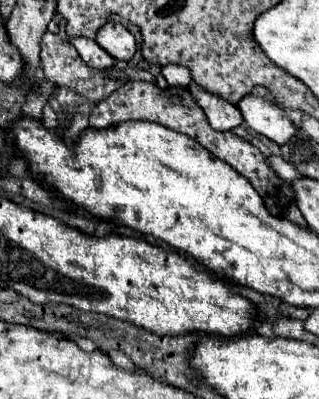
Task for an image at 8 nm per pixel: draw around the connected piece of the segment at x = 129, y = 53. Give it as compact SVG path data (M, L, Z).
M108 22L96 34L96 44L116 60L130 60L136 54L136 38L120 22Z

